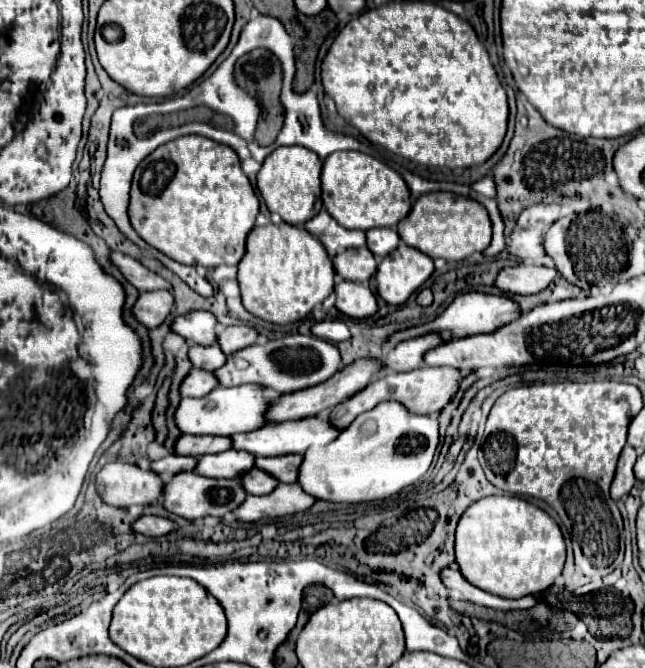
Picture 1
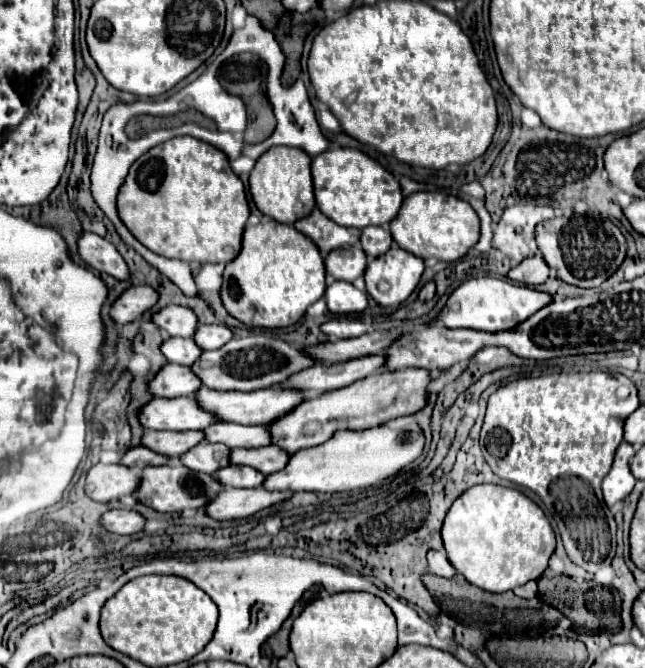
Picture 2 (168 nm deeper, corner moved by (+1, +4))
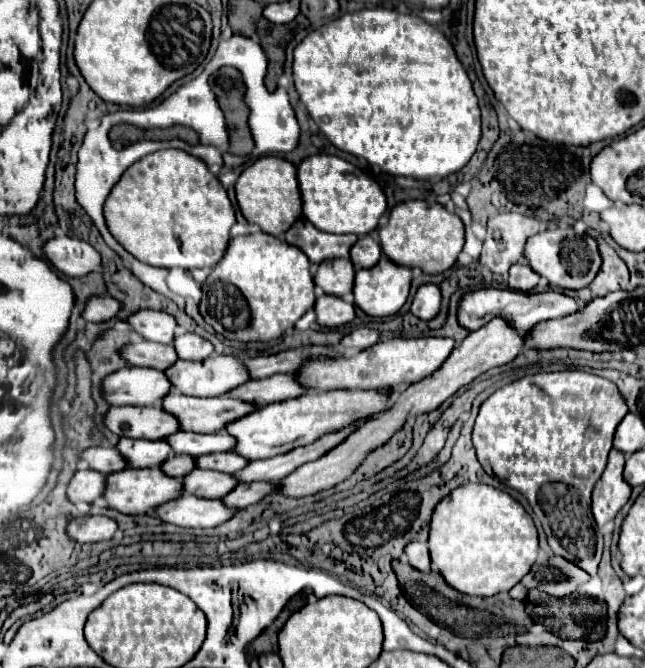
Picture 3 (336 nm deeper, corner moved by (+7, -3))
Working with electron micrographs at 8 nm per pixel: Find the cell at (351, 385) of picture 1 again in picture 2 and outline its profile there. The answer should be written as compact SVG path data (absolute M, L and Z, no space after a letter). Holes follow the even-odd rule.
M202 387L200 393L196 393L198 401L206 405L206 409L214 409L216 413L222 413L222 421L242 423L242 425L272 425L280 417L288 415L292 409L296 409L304 401L304 393L298 389L282 389L282 387L270 387L270 389L258 389L250 393L234 393L224 391L216 393L212 389Z

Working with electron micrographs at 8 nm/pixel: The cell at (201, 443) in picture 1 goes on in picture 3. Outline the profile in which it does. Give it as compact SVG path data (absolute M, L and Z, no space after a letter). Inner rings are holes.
M120 438L116 450L126 460L130 468L150 468L160 466L170 454L170 448L164 440L128 440Z

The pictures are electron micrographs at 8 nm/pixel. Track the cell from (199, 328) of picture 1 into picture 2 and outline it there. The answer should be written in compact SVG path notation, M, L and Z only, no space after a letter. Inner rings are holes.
M170 305L152 315L152 321L172 337L194 337L198 317L192 309Z

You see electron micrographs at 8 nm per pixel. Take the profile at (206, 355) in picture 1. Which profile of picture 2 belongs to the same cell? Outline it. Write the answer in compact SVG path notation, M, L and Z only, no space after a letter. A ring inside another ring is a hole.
M170 337L168 341L164 341L160 349L170 363L180 365L194 365L204 353L204 349L200 349L194 339L178 339L178 337Z

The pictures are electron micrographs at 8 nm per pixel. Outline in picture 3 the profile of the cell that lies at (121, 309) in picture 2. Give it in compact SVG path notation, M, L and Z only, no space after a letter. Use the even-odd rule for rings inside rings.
M92 296L82 310L82 318L88 322L106 322L114 318L118 310L120 304L112 296Z

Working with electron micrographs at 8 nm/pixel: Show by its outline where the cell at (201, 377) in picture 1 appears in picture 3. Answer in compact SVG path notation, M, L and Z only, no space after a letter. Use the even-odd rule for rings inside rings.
M126 366L104 378L102 398L110 406L160 406L170 388L164 372Z

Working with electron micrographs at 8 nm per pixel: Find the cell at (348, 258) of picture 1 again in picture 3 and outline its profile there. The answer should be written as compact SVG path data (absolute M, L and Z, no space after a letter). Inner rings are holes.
M326 260L320 264L314 284L320 286L326 294L332 296L346 296L354 288L354 266L350 260Z

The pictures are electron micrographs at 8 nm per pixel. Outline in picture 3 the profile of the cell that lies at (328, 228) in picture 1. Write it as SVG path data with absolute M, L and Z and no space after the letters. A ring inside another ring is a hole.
M298 218L286 232L286 242L300 248L310 262L320 264L330 258L348 258L356 236L336 236L314 228L306 218Z

